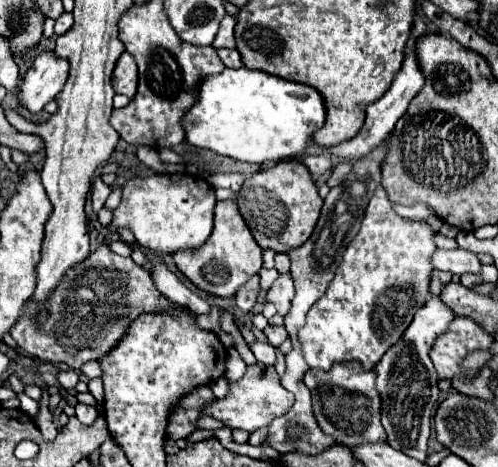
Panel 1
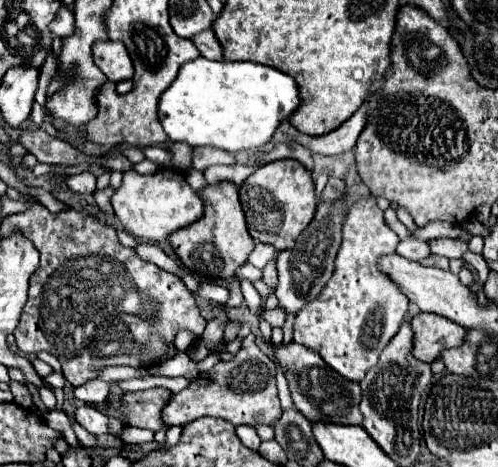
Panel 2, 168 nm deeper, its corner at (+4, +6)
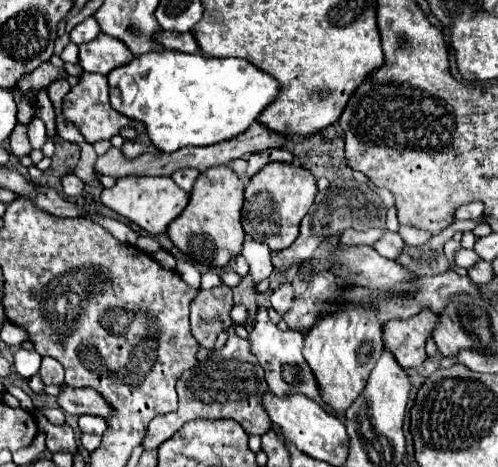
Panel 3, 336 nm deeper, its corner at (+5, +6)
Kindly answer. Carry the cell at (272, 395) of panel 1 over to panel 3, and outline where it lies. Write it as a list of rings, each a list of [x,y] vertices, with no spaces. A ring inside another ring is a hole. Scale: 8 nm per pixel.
[[[231,335],[223,349],[215,351],[207,361],[199,363],[197,369],[183,373],[177,381],[179,409],[173,413],[157,415],[149,423],[149,433],[143,441],[145,449],[155,449],[173,433],[177,433],[183,423],[191,419],[235,419],[249,435],[263,435],[271,429],[271,419],[261,405],[263,395],[267,393],[265,369],[259,365],[257,357],[251,351],[251,343],[237,335]]]

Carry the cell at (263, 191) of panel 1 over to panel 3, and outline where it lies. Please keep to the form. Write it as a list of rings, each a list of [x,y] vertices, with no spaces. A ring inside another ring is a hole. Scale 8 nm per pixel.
[[[269,163],[259,173],[255,173],[245,187],[243,203],[243,229],[245,233],[261,243],[267,243],[271,251],[281,251],[289,247],[299,233],[299,223],[313,205],[317,193],[315,177],[293,163]]]

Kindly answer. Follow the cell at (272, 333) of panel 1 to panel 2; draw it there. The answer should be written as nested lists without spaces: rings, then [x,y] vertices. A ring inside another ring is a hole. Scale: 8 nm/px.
[[[280,305],[274,307],[274,309],[268,309],[268,311],[264,313],[264,319],[266,319],[272,327],[282,327],[284,317],[286,317],[286,313],[280,309]]]

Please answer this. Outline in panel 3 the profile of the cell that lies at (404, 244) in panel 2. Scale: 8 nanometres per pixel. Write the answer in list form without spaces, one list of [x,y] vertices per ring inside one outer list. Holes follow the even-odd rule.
[[[387,231],[377,243],[373,243],[377,253],[381,253],[387,259],[397,259],[403,253],[405,245],[407,243],[401,239],[401,235],[399,233],[391,233],[391,231]]]

